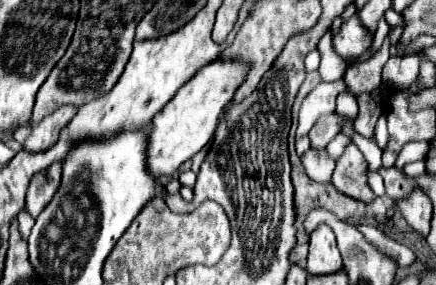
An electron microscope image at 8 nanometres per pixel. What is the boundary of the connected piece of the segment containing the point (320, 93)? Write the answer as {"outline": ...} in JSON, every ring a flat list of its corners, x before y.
{"outline":[[343,79,333,81,333,83,319,83,303,101,301,111,299,111,299,127,297,127,297,137,309,133,317,117,335,113,335,99,339,93,347,91,347,85]]}

